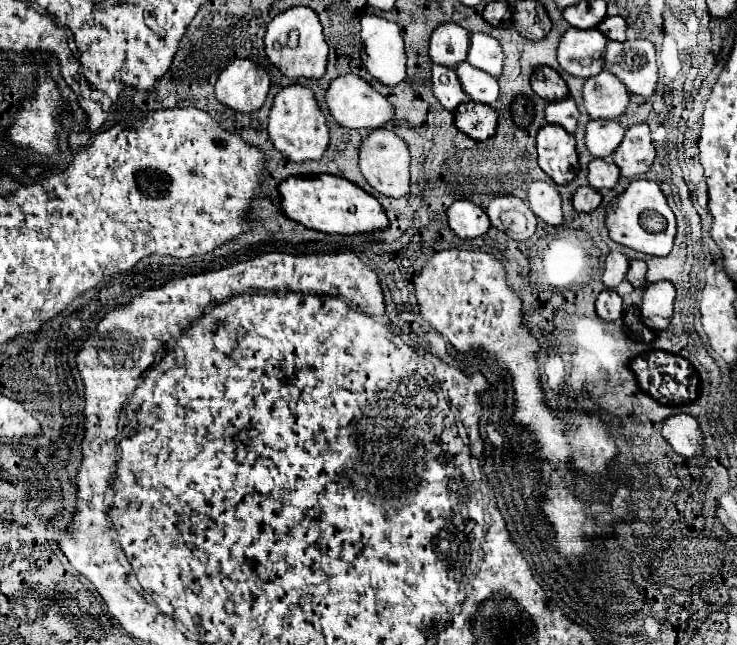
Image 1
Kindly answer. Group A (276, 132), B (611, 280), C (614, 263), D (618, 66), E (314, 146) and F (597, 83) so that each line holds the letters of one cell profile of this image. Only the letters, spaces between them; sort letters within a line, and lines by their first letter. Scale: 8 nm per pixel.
A E
B C
D
F

